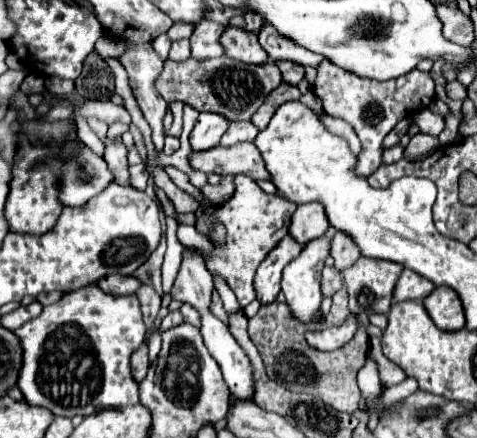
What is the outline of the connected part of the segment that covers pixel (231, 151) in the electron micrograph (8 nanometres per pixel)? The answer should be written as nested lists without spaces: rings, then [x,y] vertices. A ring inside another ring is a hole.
[[[240,142],[230,148],[216,146],[204,152],[194,152],[190,156],[190,164],[206,174],[214,172],[220,176],[248,174],[256,182],[270,180],[270,172],[266,172],[264,160],[260,152],[254,148],[254,142]]]

